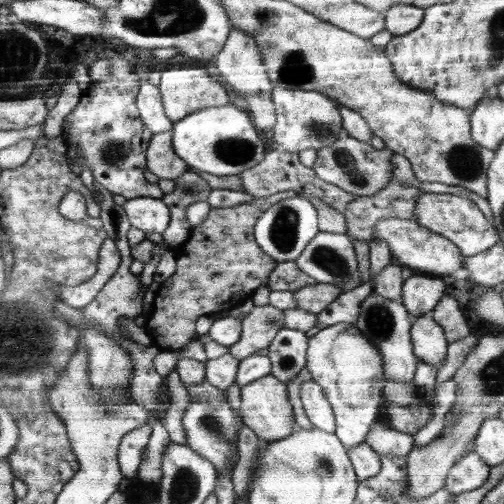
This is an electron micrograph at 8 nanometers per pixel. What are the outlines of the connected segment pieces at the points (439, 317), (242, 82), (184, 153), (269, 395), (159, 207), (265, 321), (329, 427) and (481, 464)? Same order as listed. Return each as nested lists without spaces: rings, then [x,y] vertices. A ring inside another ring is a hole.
[[[452,294],[444,296],[443,301],[430,312],[433,319],[441,326],[445,338],[449,344],[466,339],[470,334],[470,328],[466,324],[464,314],[460,312],[458,302],[452,298]]]
[[[232,24],[222,50],[216,55],[216,67],[213,70],[222,82],[228,83],[230,89],[238,92],[238,98],[246,100],[250,94],[258,94],[258,96],[272,99],[274,85],[271,83],[270,74],[267,73],[267,68],[263,64],[263,55],[259,51],[256,41],[247,33],[232,27]]]
[[[236,104],[208,107],[193,112],[173,124],[175,153],[194,169],[216,176],[240,174],[262,160],[262,142],[250,116]]]
[[[271,374],[262,379],[256,379],[240,389],[242,406],[240,416],[243,423],[251,428],[258,438],[272,442],[274,440],[286,439],[288,435],[294,434],[292,427],[295,422],[293,408],[289,402],[287,385],[280,382]]]
[[[156,197],[127,199],[122,207],[131,226],[135,226],[145,233],[162,233],[170,226],[171,211],[162,199]]]
[[[255,306],[252,312],[241,321],[241,336],[236,345],[228,348],[228,352],[239,361],[266,349],[284,326],[282,310],[272,306]]]
[[[312,379],[303,382],[300,389],[300,399],[304,412],[310,422],[319,429],[334,433],[336,428],[335,410],[327,400],[322,386]]]
[[[472,451],[451,468],[443,488],[453,496],[480,488],[488,480],[489,469],[480,455]]]

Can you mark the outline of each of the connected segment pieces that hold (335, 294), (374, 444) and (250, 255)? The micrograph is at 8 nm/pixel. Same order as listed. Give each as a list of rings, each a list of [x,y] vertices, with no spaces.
[[[316,283],[306,286],[294,293],[296,308],[310,312],[314,315],[322,313],[330,304],[340,297],[340,290],[330,283]]]
[[[372,426],[370,434],[366,436],[364,442],[366,441],[379,456],[384,456],[385,453],[396,453],[406,457],[413,449],[412,434],[385,430],[385,428],[381,426]]]
[[[285,190],[267,197],[254,197],[250,202],[228,208],[211,207],[207,218],[191,229],[189,237],[178,250],[175,272],[164,283],[160,284],[154,298],[153,307],[145,318],[144,328],[150,334],[153,344],[161,350],[178,352],[182,357],[182,349],[190,342],[196,341],[198,334],[195,325],[204,314],[222,314],[222,310],[236,308],[250,292],[260,286],[267,286],[268,274],[275,271],[278,262],[275,257],[268,256],[255,241],[252,234],[257,218],[277,202],[296,196],[293,190]]]

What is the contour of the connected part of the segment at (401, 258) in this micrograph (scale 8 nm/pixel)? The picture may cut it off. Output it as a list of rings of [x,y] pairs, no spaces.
[[[388,218],[381,220],[375,228],[374,238],[386,243],[392,251],[394,260],[400,265],[407,266],[414,273],[448,277],[454,271],[463,268],[464,256],[455,243],[448,240],[448,237],[419,225],[414,219]]]

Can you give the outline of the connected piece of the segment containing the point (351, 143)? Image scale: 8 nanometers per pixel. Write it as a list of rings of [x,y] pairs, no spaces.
[[[350,136],[338,137],[332,144],[317,150],[317,157],[311,169],[318,178],[339,185],[344,192],[368,197],[382,190],[391,181],[393,153],[389,148],[379,150],[372,147],[370,142],[356,140]]]

